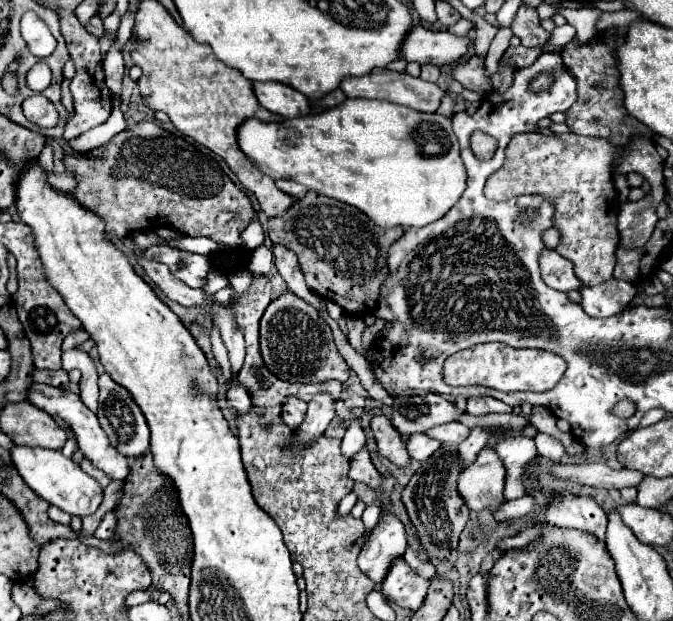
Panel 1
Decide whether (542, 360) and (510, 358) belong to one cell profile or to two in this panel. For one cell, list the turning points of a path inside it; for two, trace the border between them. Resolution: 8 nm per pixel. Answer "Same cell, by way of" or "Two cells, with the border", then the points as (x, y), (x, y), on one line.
Same cell, by way of (519, 365)

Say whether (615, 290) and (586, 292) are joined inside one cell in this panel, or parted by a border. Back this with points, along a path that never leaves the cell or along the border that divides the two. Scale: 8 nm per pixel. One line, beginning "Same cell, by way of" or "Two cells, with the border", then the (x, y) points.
Same cell, by way of (607, 296)

